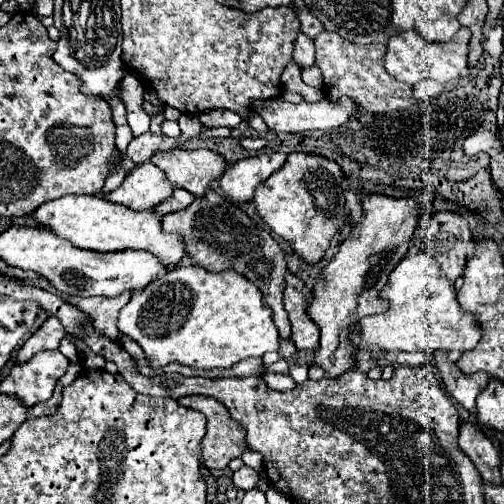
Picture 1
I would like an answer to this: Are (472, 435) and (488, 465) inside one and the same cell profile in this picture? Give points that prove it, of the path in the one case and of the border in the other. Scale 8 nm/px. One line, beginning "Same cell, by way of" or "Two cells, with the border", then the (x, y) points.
Same cell, by way of (487, 448)

